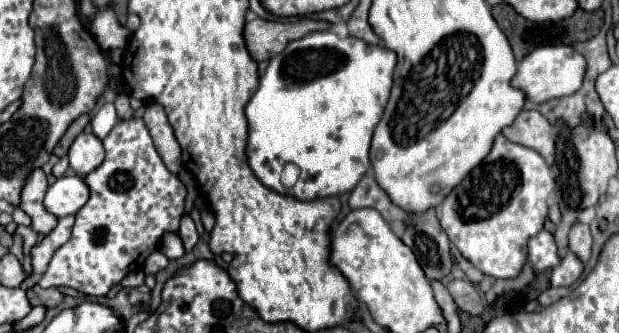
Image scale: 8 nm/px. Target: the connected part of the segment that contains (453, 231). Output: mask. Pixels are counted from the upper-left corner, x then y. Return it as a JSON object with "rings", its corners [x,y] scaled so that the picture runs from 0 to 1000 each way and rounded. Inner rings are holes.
{"rings":[[[805,405],[788,471],[711,616],[711,676],[740,754],[782,826],[827,838],[850,790],[853,718],[879,682],[885,592],[897,571],[897,538],[872,459]]]}

